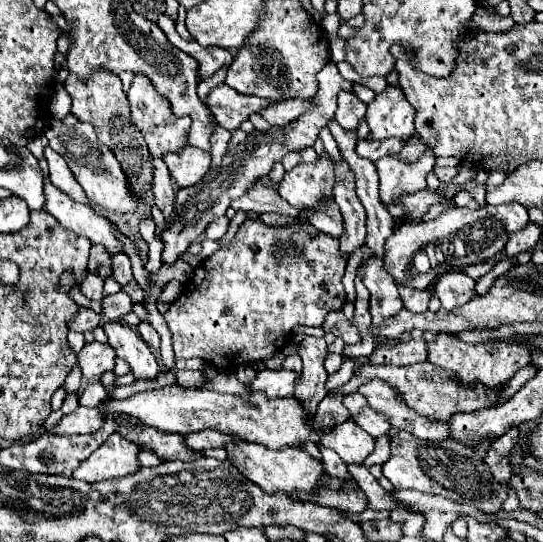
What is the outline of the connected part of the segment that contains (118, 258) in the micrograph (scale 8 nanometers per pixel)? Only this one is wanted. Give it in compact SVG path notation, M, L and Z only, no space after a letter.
M115 253L111 257L111 277L115 281L119 281L121 285L127 285L129 279L131 279L129 265L131 265L131 261L129 261L129 257L125 253Z

